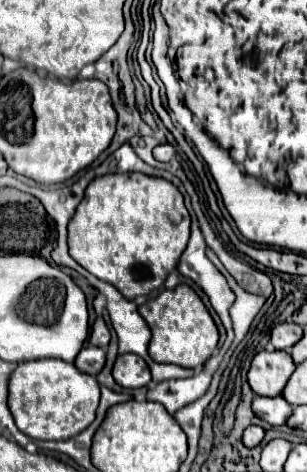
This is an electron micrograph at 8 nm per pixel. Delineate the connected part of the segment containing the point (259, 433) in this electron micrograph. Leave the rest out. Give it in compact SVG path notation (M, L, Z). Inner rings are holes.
M248 426L242 434L242 444L246 448L254 448L262 442L262 438L264 438L264 430L260 426Z

